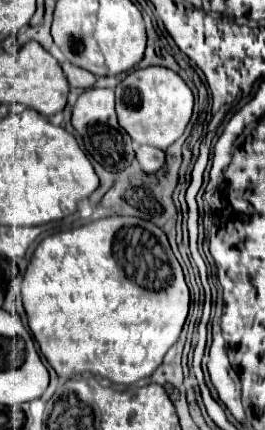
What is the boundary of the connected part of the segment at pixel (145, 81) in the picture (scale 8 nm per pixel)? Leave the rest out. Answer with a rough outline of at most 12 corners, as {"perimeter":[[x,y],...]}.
{"perimeter":[[166,67],[116,87],[122,129],[168,149],[186,129],[192,89]]}

